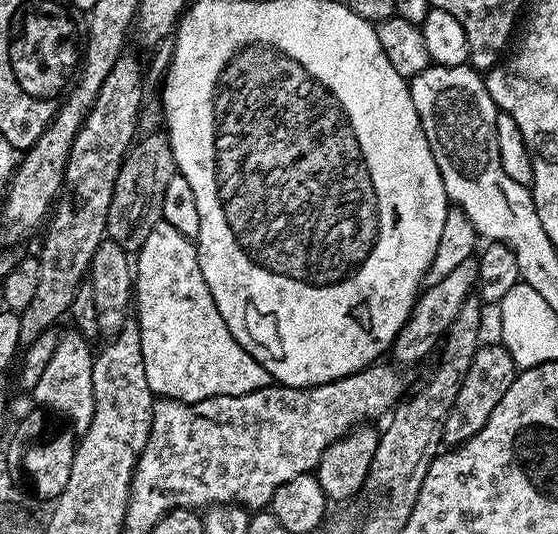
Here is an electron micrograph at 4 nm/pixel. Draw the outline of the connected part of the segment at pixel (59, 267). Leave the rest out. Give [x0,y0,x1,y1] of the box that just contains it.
[18,53,146,348]

